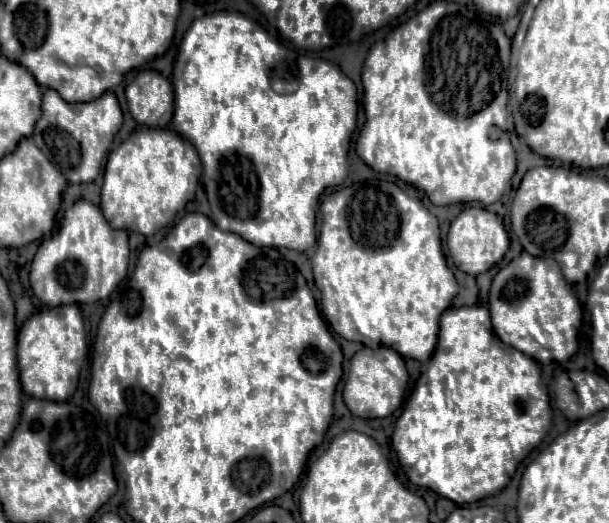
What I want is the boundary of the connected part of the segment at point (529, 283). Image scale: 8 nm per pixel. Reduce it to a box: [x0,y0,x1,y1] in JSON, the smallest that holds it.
[488,252,582,364]

